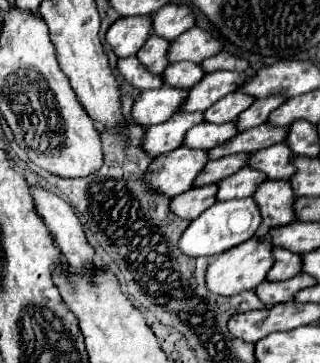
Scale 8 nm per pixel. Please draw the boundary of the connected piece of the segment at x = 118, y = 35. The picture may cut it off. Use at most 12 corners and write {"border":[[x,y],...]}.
{"border":[[121,17],[107,31],[117,57],[131,57],[153,33],[153,19]]}

